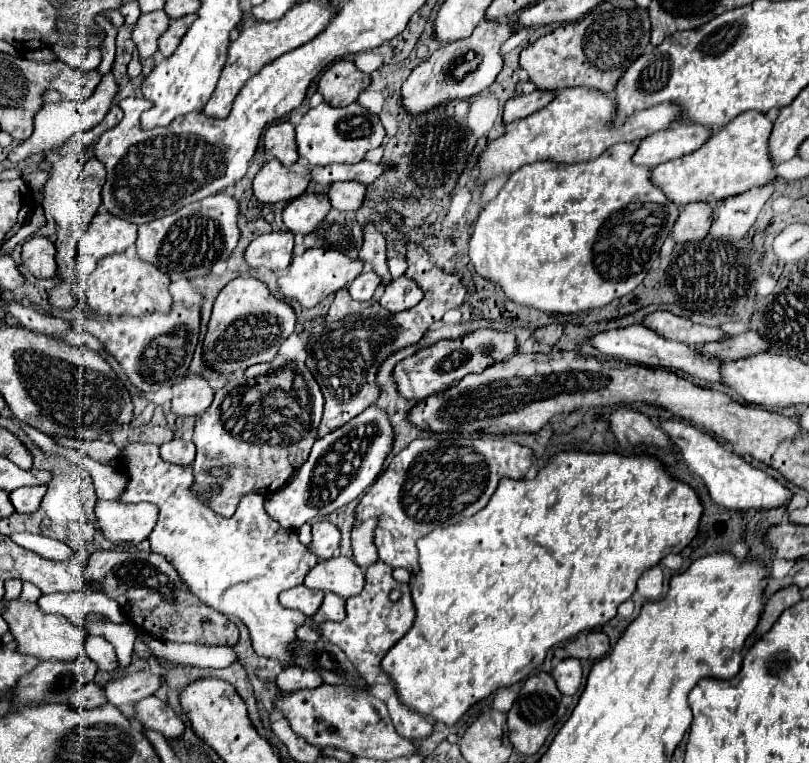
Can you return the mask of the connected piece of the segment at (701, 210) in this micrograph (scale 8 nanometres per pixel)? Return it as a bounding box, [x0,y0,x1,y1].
[674,202,712,242]

